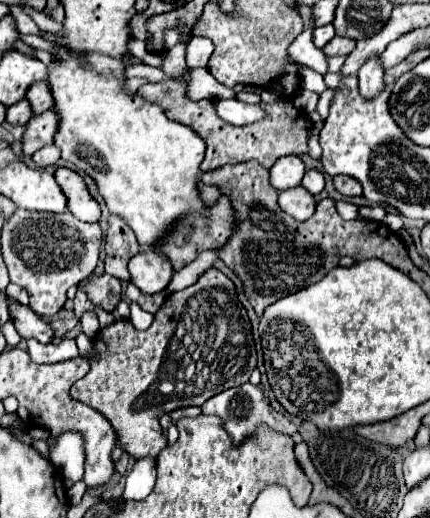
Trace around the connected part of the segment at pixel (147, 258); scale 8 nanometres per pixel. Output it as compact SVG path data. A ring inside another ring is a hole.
M143 250L129 260L131 282L145 294L155 294L167 288L173 276L169 258L153 250Z

